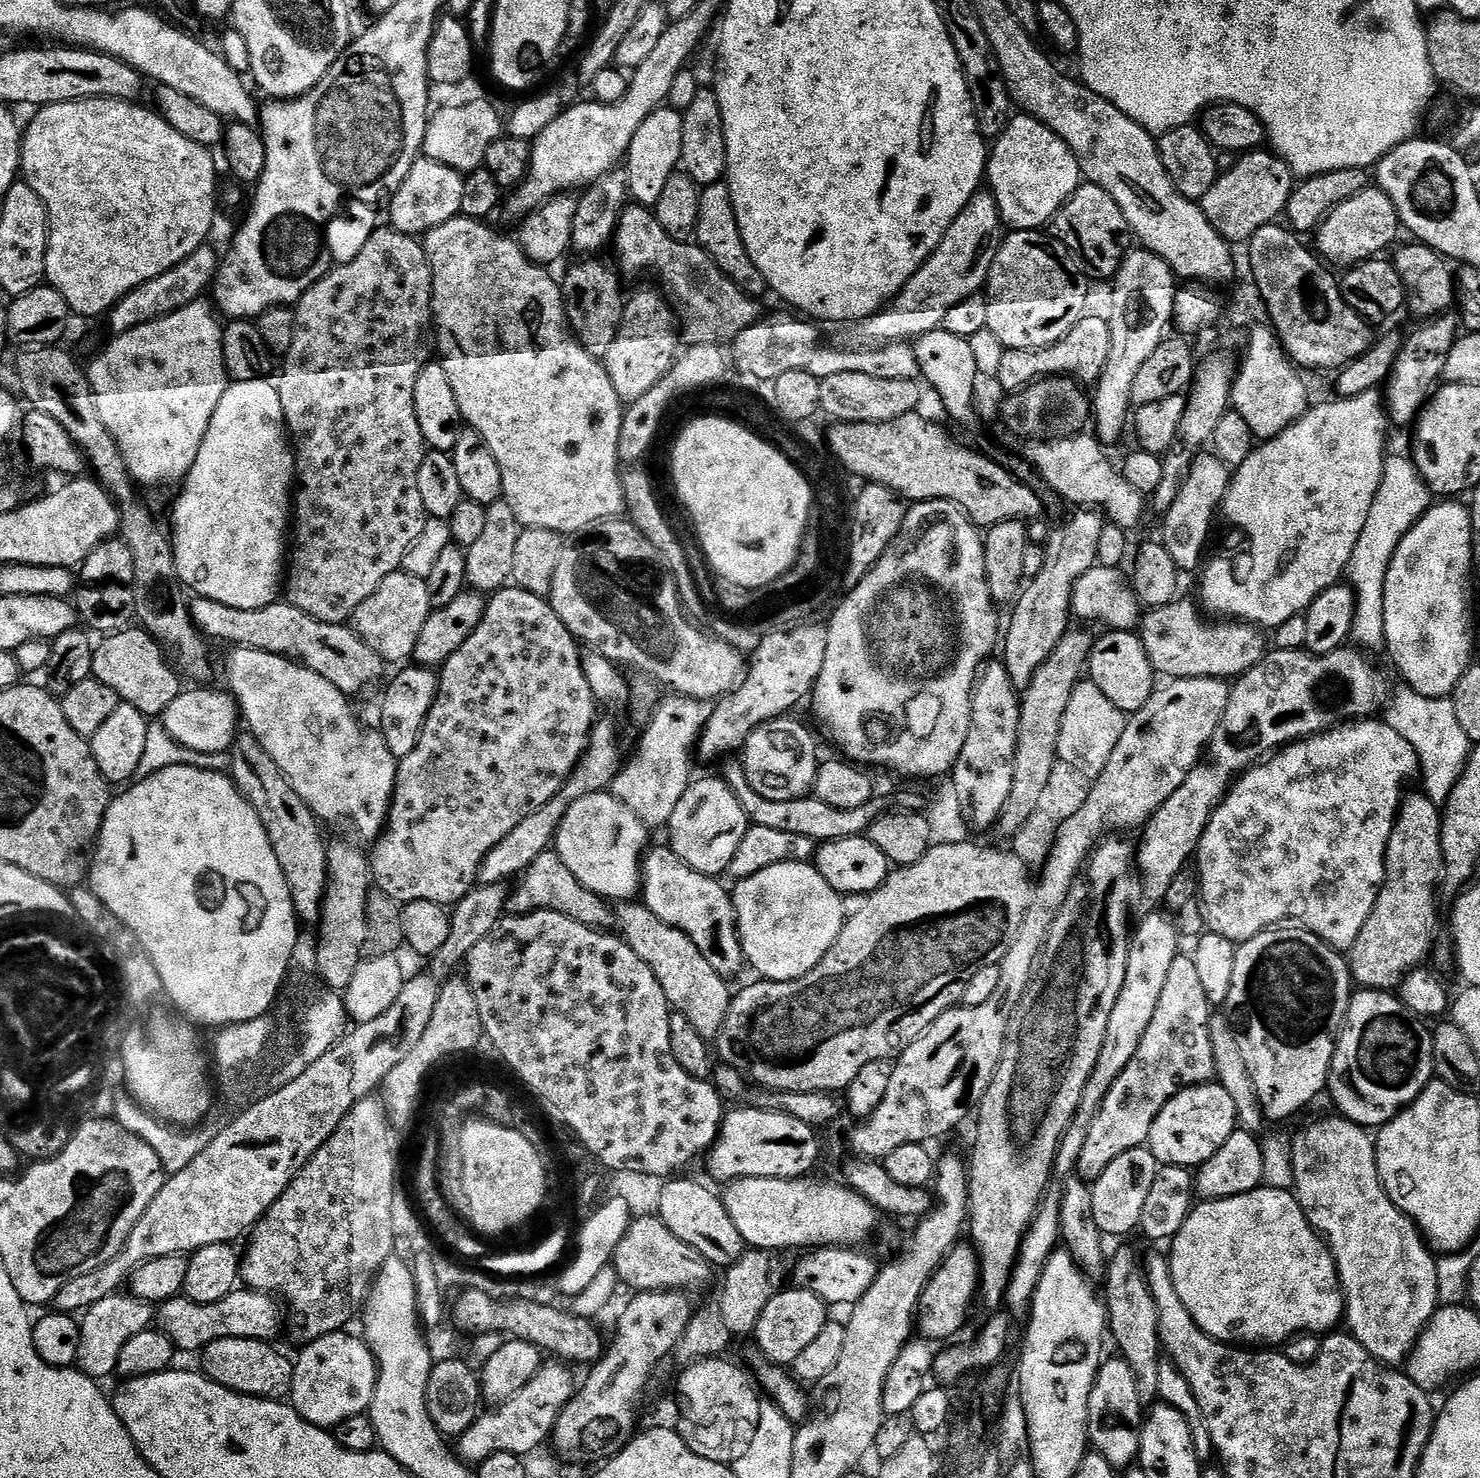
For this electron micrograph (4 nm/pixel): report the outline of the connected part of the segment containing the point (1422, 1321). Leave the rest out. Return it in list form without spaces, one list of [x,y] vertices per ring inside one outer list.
[[[1333,1114],[1329,1120],[1320,1120],[1317,1124],[1312,1124],[1304,1133],[1295,1141],[1294,1151],[1291,1153],[1292,1179],[1294,1185],[1294,1195],[1296,1201],[1302,1206],[1310,1226],[1318,1235],[1323,1238],[1324,1243],[1328,1245],[1332,1252],[1332,1257],[1336,1263],[1336,1273],[1340,1275],[1340,1291],[1344,1294],[1344,1314],[1346,1317],[1347,1331],[1359,1342],[1374,1359],[1379,1360],[1385,1366],[1400,1366],[1408,1360],[1416,1341],[1422,1335],[1424,1327],[1427,1326],[1428,1320],[1435,1314],[1438,1305],[1441,1303],[1439,1298],[1439,1280],[1441,1269],[1436,1266],[1437,1257],[1433,1249],[1426,1243],[1416,1223],[1410,1219],[1386,1194],[1384,1183],[1380,1181],[1378,1174],[1378,1162],[1376,1161],[1376,1141],[1373,1133],[1365,1128],[1363,1124],[1355,1124],[1353,1120],[1345,1120],[1339,1114]]]

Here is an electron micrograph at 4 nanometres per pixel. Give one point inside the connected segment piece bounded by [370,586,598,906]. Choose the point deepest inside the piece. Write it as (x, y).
(513, 716)

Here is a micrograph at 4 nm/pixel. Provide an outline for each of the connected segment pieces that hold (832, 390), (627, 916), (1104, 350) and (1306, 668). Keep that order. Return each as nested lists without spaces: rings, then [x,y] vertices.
[[[830,374],[820,382],[822,398],[820,412],[833,416],[831,419],[846,424],[858,422],[890,422],[894,418],[902,418],[906,414],[917,411],[920,404],[920,387],[915,380],[899,380],[898,378],[870,378],[870,374]]]
[[[642,902],[617,903],[614,924],[617,929],[620,927],[619,935],[632,947],[634,954],[638,954],[638,958],[654,970],[654,978],[658,978],[669,1005],[690,1018],[698,1034],[706,1038],[715,1037],[728,1016],[734,992],[728,989],[729,981],[714,970],[710,962],[706,962],[706,954],[702,954],[702,950],[698,950],[698,946],[694,946],[692,939],[682,934],[682,930],[662,922],[662,918],[658,918],[658,914],[651,912]]]
[[[1102,315],[1081,316],[1078,323],[1067,332],[1059,342],[1051,344],[1049,348],[1005,348],[1002,362],[998,366],[998,374],[994,377],[995,383],[1005,388],[1005,393],[1015,394],[1022,388],[1035,384],[1057,374],[1072,374],[1079,364],[1092,364],[1085,370],[1084,376],[1091,382],[1096,382],[1103,373],[1107,359],[1110,357],[1111,326]]]
[[[1356,646],[1335,648],[1325,656],[1299,648],[1272,650],[1231,685],[1225,714],[1206,747],[1206,755],[1142,828],[1144,837],[1134,860],[1139,871],[1144,871],[1146,899],[1163,901],[1167,897],[1176,877],[1195,857],[1208,819],[1237,777],[1273,750],[1345,722],[1375,717],[1387,705],[1390,687],[1363,655],[1367,656]]]

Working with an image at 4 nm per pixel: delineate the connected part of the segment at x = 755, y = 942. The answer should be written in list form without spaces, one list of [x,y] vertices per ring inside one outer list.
[[[793,858],[781,864],[766,866],[758,870],[758,874],[737,879],[735,883],[736,889],[733,887],[730,895],[744,947],[744,959],[760,975],[757,977],[765,981],[786,982],[809,976],[828,957],[836,940],[844,932],[845,897],[834,891],[830,882],[826,882],[826,878],[822,878],[820,871],[811,863]]]

